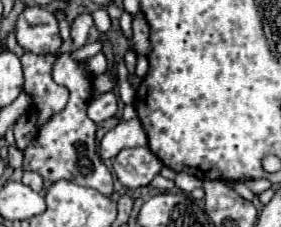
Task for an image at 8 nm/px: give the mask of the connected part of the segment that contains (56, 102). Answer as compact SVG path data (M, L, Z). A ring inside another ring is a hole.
M25 53L21 57L23 75L25 75L25 93L31 95L33 107L37 113L37 125L41 127L47 119L63 111L69 99L69 91L57 85L51 77L55 57L53 55L35 55Z

